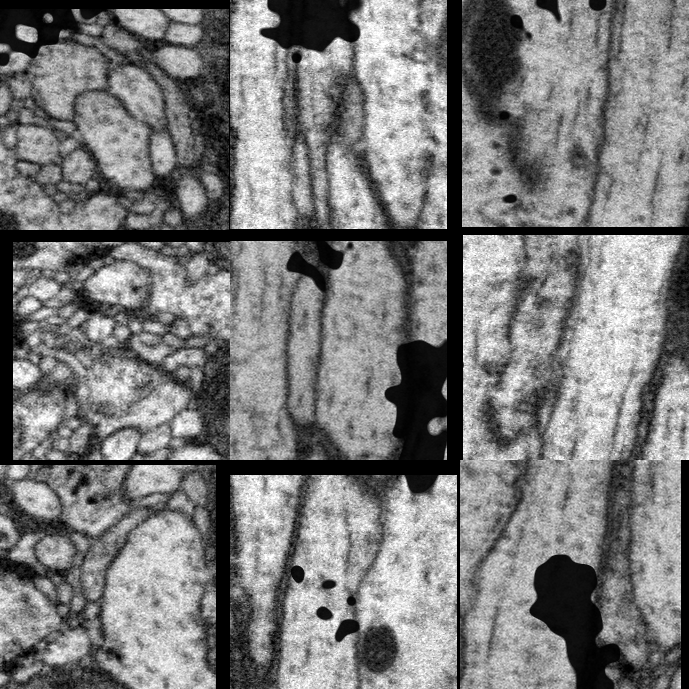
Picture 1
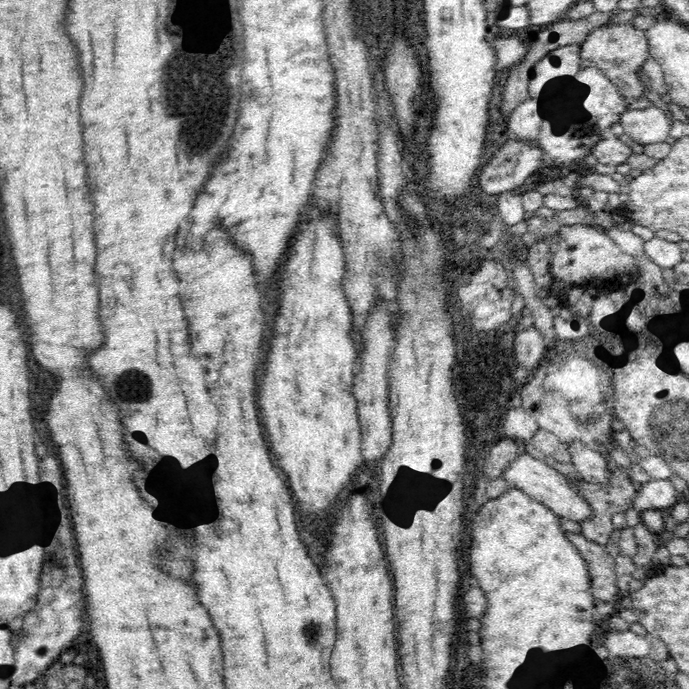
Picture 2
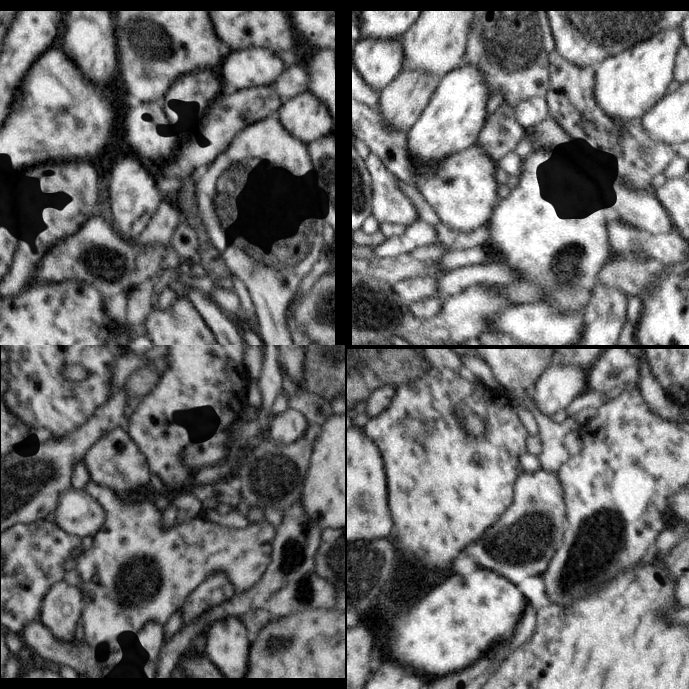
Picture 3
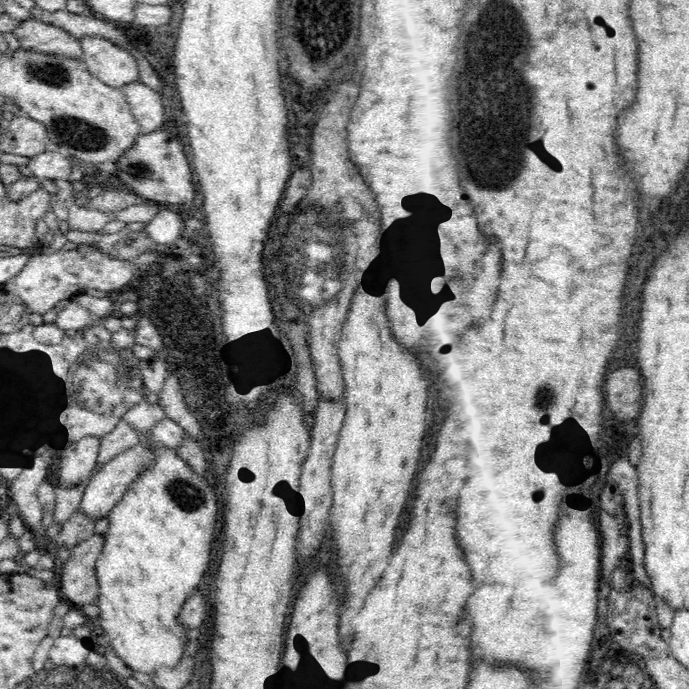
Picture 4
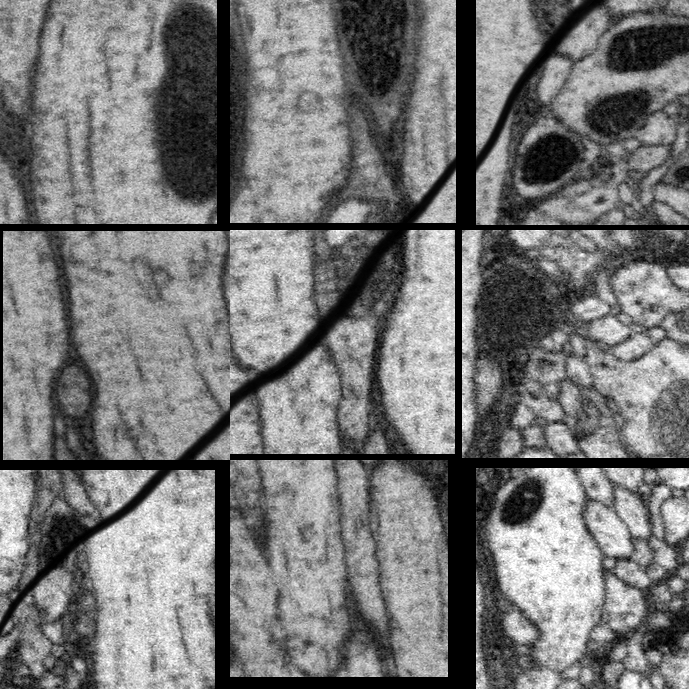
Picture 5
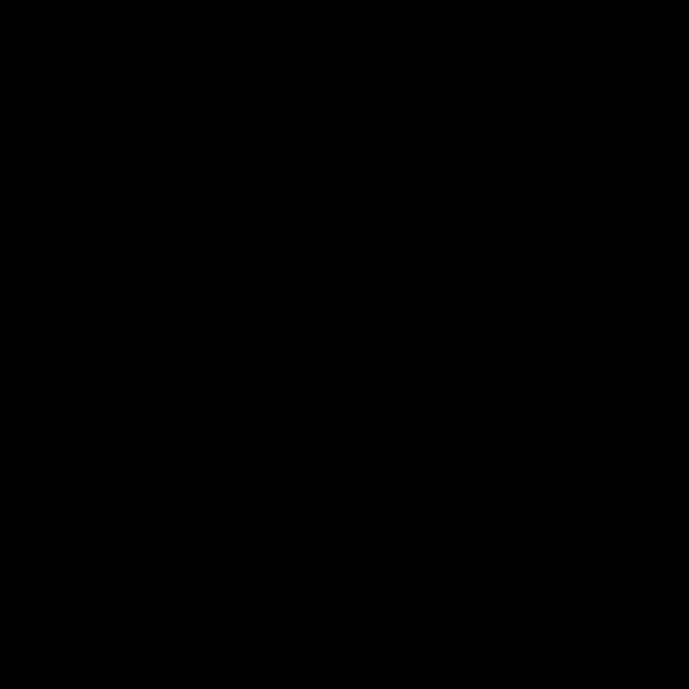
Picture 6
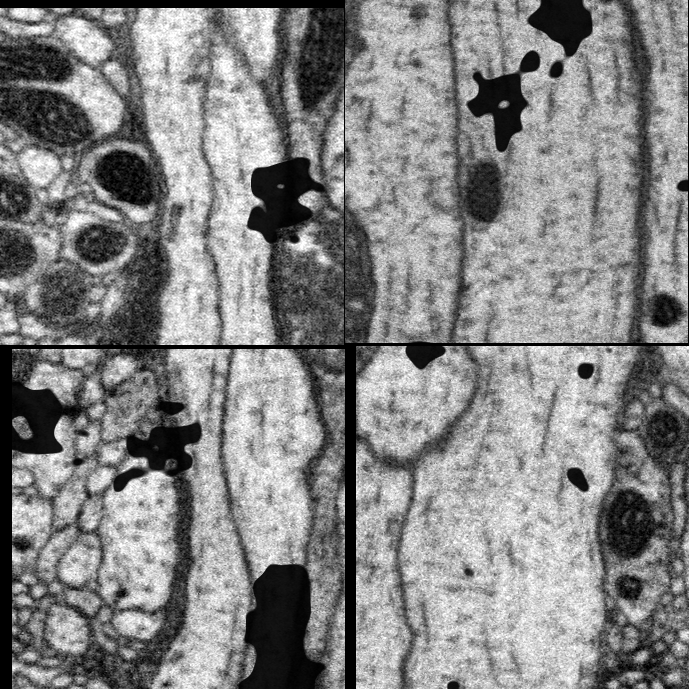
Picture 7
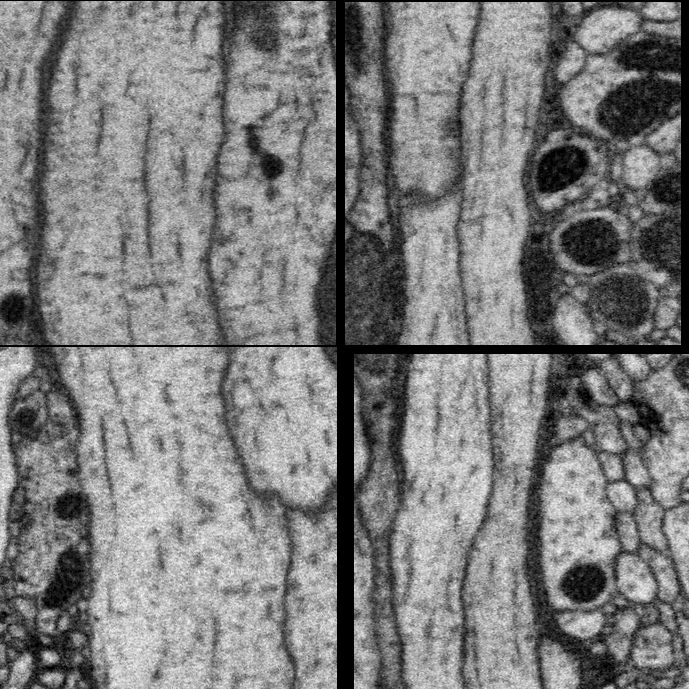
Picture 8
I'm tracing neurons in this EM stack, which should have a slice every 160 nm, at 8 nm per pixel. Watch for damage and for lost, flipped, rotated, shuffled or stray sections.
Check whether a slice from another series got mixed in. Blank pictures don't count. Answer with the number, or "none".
3

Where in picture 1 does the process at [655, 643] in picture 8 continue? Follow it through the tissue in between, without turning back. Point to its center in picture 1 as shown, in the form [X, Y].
[102, 551]

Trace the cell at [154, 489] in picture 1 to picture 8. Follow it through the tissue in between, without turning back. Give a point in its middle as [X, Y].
[635, 579]

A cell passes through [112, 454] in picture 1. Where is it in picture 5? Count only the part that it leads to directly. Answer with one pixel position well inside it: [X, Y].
[631, 508]

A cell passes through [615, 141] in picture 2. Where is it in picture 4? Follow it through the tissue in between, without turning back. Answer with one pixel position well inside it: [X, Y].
[47, 166]

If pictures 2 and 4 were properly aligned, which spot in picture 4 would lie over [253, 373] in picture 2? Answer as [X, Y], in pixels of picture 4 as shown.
[436, 359]

